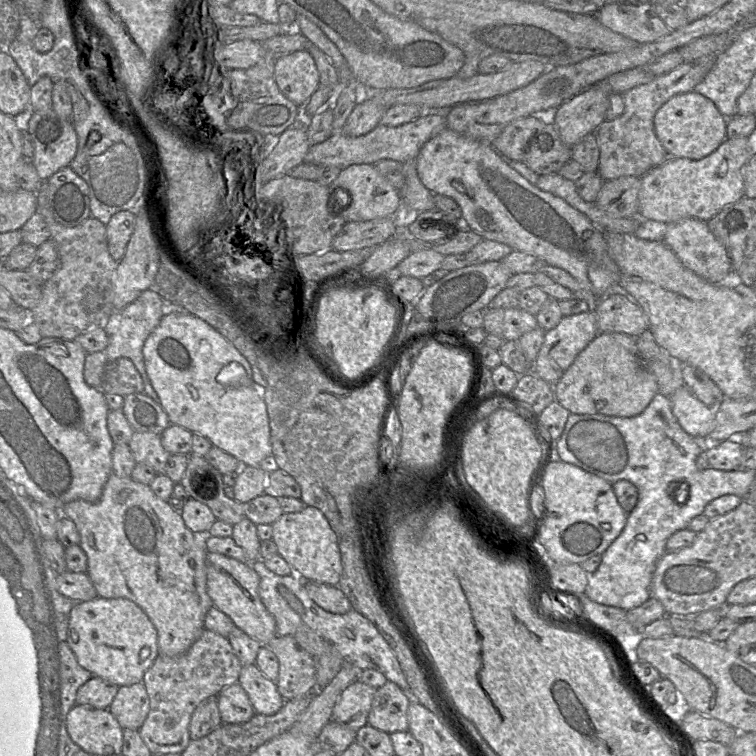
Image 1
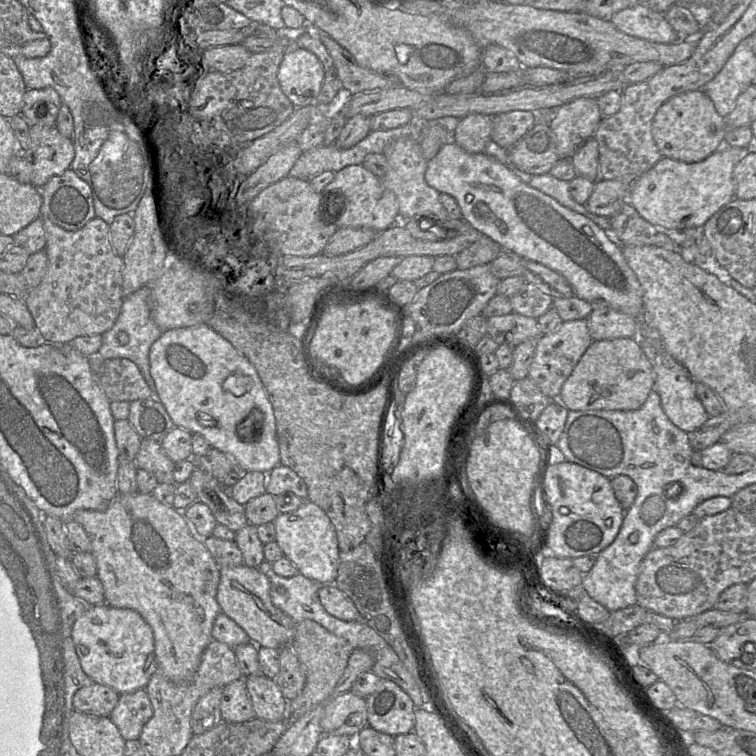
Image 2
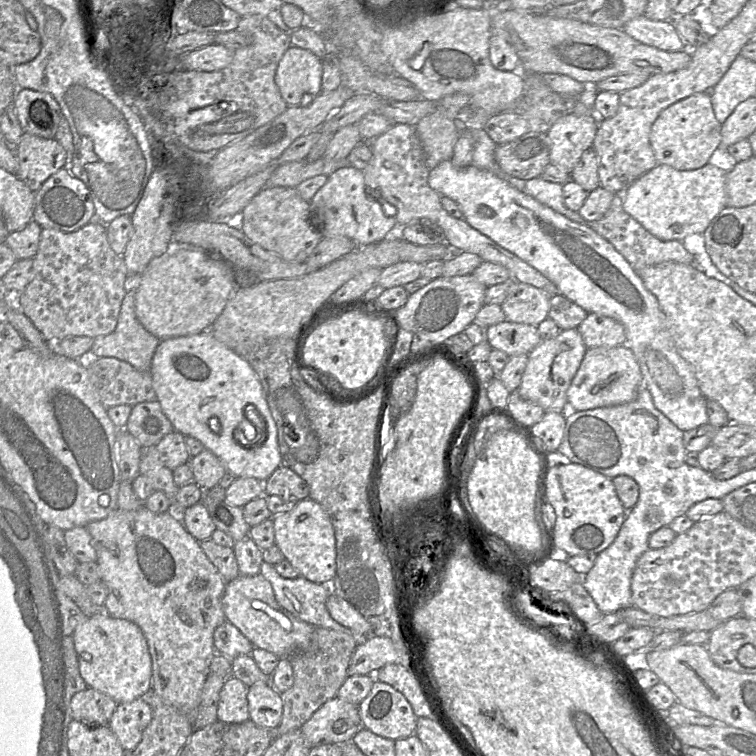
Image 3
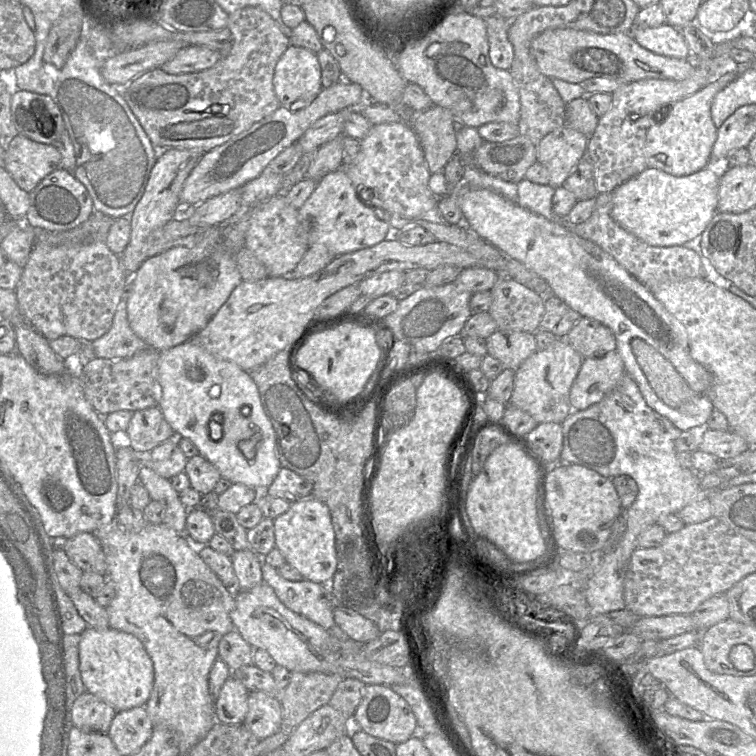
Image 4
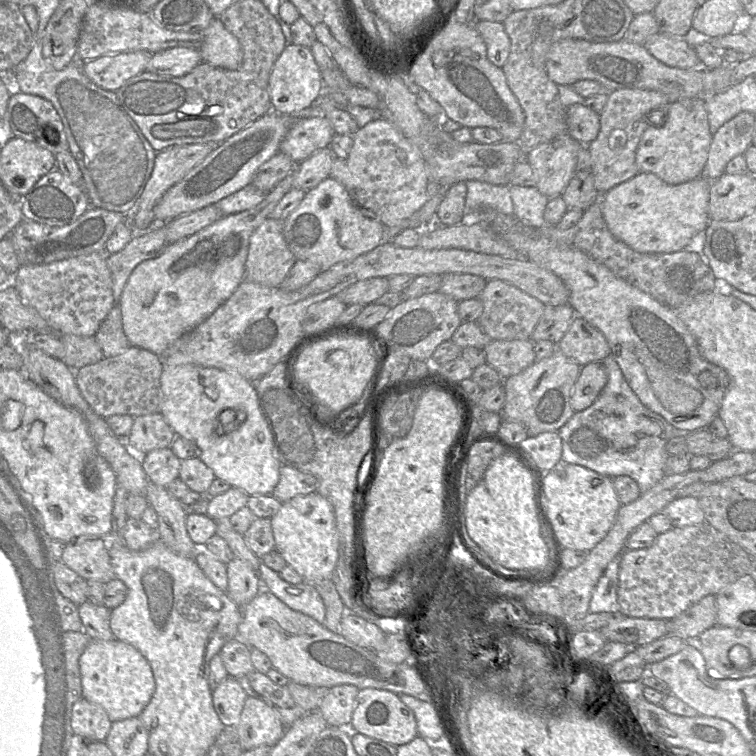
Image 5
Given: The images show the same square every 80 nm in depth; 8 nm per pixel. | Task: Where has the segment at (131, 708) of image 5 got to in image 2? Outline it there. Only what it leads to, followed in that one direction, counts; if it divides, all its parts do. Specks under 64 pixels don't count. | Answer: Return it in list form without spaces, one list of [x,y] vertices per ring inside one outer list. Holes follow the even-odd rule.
[[[107,604],[88,606],[74,623],[72,639],[84,672],[93,682],[111,687],[119,694],[145,689],[152,674],[158,670],[152,629],[134,610],[114,608]]]

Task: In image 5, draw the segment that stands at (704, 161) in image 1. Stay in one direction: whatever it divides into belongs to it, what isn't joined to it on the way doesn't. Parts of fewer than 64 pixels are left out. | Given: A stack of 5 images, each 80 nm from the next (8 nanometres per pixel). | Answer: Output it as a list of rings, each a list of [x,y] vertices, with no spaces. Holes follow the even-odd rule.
[[[639,172],[600,195],[603,218],[611,234],[636,252],[676,252],[708,226],[711,184],[711,180],[700,176],[671,185],[653,173]]]

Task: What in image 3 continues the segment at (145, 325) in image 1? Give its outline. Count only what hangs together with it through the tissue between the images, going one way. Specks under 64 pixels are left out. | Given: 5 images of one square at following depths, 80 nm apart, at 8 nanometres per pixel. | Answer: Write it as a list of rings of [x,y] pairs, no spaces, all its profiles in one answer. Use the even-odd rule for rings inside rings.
[[[137,289],[126,291],[121,303],[117,325],[110,334],[94,338],[90,356],[94,358],[114,357],[125,361],[141,372],[150,372],[153,355],[160,340],[149,333],[138,321],[135,312],[135,296]]]

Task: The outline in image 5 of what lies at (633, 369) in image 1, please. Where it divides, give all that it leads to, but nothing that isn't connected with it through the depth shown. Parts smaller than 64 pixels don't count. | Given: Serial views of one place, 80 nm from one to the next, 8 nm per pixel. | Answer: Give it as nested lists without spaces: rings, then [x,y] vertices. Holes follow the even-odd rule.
[[[594,361],[581,366],[570,396],[572,409],[578,412],[588,408],[606,385],[607,379],[602,361]]]

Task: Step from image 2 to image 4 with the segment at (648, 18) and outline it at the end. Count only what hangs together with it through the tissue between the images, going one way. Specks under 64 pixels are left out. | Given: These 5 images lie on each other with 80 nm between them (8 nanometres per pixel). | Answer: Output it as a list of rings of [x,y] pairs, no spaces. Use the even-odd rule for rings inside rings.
[[[664,23],[655,28],[632,28],[629,32],[643,48],[663,56],[685,59],[690,50],[681,30]]]

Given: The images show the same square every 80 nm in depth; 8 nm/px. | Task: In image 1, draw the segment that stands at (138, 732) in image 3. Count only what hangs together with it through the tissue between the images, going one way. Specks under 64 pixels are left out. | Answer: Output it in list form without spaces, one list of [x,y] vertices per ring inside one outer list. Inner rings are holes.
[[[140,682],[121,686],[109,707],[109,711],[122,729],[139,730],[150,710],[145,685]]]

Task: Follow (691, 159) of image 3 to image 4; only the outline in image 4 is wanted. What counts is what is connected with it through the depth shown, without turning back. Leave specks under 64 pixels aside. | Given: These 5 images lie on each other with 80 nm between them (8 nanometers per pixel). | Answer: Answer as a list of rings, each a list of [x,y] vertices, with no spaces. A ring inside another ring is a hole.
[[[737,63],[717,81],[674,103],[662,112],[646,133],[645,157],[648,168],[657,168],[673,176],[687,176],[708,165],[718,128],[711,117],[716,94],[754,63]]]

